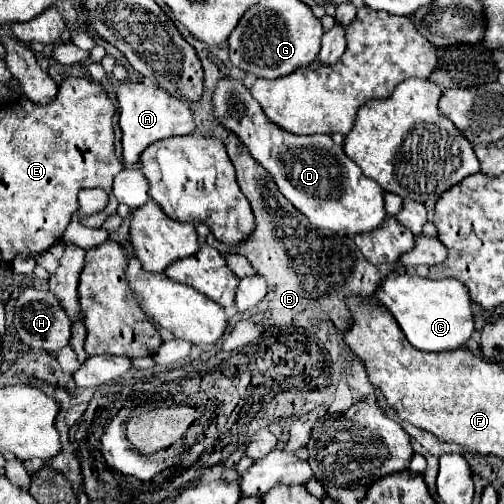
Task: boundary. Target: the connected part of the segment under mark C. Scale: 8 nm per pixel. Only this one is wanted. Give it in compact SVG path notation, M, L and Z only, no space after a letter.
M390 274L380 282L374 298L394 316L408 342L418 350L442 352L462 348L474 332L470 298L458 280L428 280L412 274Z

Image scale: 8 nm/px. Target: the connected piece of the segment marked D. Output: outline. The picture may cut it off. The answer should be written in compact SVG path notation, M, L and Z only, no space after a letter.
M222 78L212 92L214 118L238 136L250 156L268 170L282 196L314 226L335 234L350 235L374 230L382 224L386 216L384 190L376 180L366 178L344 154L342 146L336 148L330 136L296 136L276 126L266 118L260 104L240 80Z

